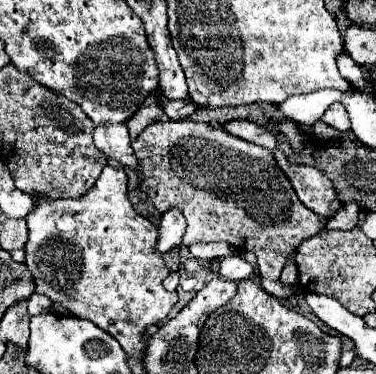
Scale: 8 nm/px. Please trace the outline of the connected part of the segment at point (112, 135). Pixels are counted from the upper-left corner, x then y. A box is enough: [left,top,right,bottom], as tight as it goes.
[92,123,136,169]

